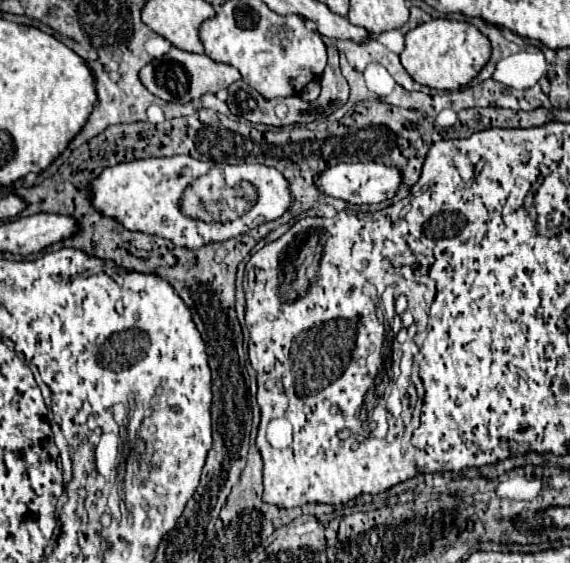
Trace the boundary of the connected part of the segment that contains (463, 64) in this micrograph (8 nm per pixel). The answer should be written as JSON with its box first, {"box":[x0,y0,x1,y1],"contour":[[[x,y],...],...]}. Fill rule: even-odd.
{"box":[400,20,490,90],"contour":[[[430,20],[406,34],[406,48],[400,54],[406,72],[420,84],[436,90],[458,90],[466,86],[488,62],[490,40],[472,24],[458,20]]]}

